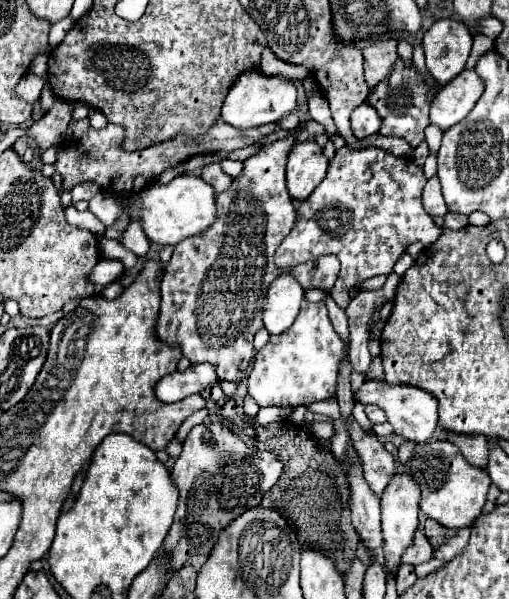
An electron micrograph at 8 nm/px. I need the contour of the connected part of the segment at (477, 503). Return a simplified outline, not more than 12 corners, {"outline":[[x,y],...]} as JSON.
{"outline":[[448,440],[418,444],[410,474],[420,510],[470,526],[492,484]]}

